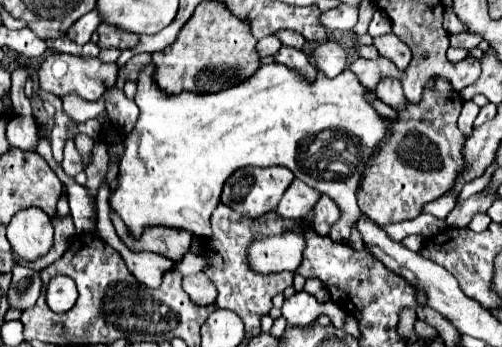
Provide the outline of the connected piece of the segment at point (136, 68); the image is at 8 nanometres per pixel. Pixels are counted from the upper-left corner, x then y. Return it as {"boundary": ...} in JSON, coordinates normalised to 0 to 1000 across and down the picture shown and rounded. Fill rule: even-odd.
{"boundary":[[[269,156],[269,161],[265,161],[265,167],[237,202],[229,254],[245,259],[245,248],[249,248],[253,231],[273,236],[273,231],[277,231],[277,213],[281,213],[297,184],[301,184],[301,156]]]}

